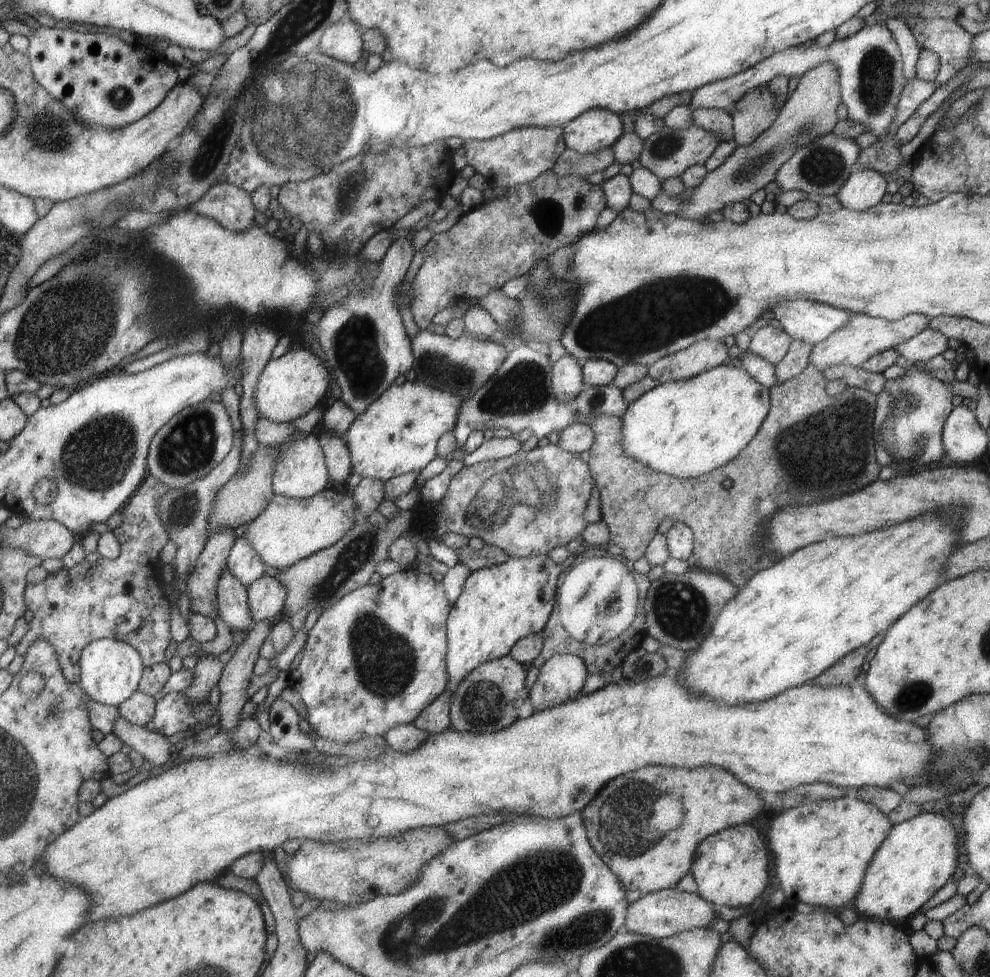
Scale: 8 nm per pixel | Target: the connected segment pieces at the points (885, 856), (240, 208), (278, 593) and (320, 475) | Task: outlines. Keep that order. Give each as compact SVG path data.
M921 812L910 820L893 825L867 864L863 884L853 900L856 913L885 923L912 917L947 884L957 866L957 850L955 828L941 814Z
M226 182L212 185L199 200L189 206L227 230L239 232L254 223L255 208L250 194Z
M261 576L247 586L249 612L253 616L253 623L261 620L275 622L283 614L283 600L285 588L271 576Z
M313 434L283 446L279 458L275 458L275 461L275 468L271 478L272 492L274 494L301 500L314 496L330 485L324 455L317 438Z

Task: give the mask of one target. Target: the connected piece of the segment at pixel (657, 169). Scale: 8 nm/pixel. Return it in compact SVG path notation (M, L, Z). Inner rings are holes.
M695 125L681 129L663 126L658 132L647 136L647 139L642 142L643 150L638 160L643 168L647 168L647 171L662 182L667 178L679 177L691 166L704 164L705 160L713 154L713 150L717 148L719 138Z

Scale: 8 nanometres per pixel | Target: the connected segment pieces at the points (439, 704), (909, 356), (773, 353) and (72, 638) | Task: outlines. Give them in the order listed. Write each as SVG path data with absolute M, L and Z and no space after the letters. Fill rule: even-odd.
M445 688L435 700L428 706L425 706L412 724L420 730L427 733L439 733L450 729L450 705L452 702L452 693L449 688Z
M924 329L902 344L895 346L898 355L907 360L908 364L923 363L947 349L948 339L938 331Z
M770 325L759 328L750 338L748 350L773 365L785 356L792 340L783 330Z
M147 476L128 499L121 509L121 524L114 531L119 542L120 552L115 559L102 558L97 552L87 554L72 568L61 568L56 574L49 574L39 584L26 586L27 609L33 614L33 619L28 623L29 630L15 644L17 659L22 659L35 644L35 640L47 640L55 650L58 665L67 681L77 684L80 680L79 658L81 650L92 642L101 638L114 639L129 644L139 654L143 667L163 663L164 651L170 644L170 604L161 582L162 564L159 560L160 550L167 544L169 536L157 516L159 498L167 489L153 476Z

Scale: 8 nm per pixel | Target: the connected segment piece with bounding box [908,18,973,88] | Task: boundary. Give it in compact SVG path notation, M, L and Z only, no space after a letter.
M919 20L915 24L909 24L908 28L921 49L931 50L939 58L940 68L934 81L936 88L969 65L973 36L954 20Z

